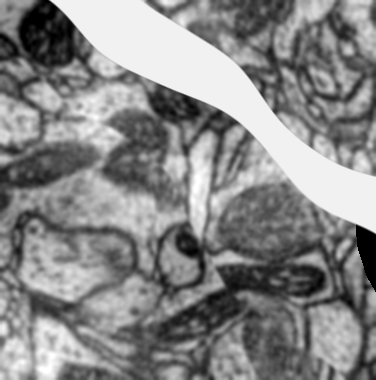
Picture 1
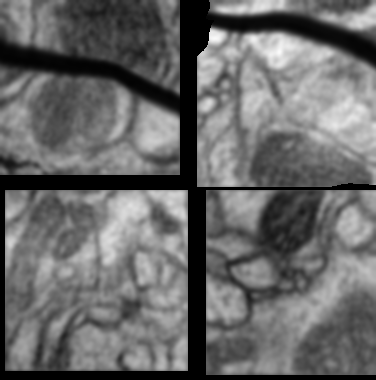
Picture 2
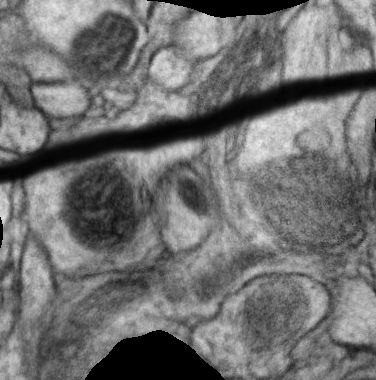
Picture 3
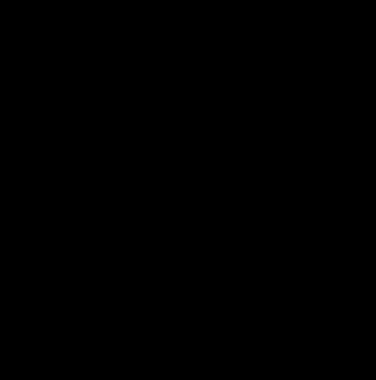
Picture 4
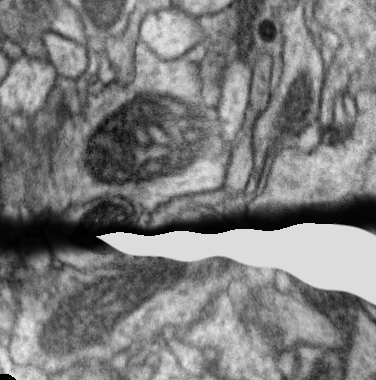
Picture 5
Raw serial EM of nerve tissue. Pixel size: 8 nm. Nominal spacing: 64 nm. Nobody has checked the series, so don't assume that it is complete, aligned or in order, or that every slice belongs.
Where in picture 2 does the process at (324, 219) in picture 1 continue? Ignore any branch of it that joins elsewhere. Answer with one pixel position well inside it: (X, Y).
(173, 53)

